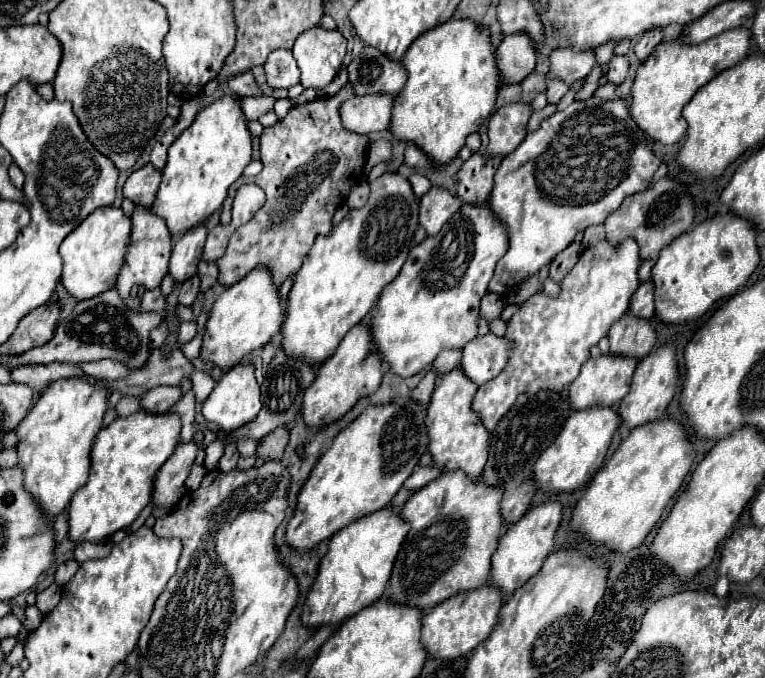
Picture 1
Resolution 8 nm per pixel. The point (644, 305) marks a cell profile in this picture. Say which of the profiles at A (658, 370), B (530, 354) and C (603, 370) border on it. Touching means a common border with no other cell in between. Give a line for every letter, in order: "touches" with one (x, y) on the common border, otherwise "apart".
A: apart
B: touches (631, 297)
C: apart

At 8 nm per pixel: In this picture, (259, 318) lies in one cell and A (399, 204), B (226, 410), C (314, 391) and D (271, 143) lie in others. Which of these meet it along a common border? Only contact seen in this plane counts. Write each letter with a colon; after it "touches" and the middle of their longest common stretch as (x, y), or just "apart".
A: touches (284, 317)
B: touches (234, 365)
C: apart
D: touches (253, 269)

